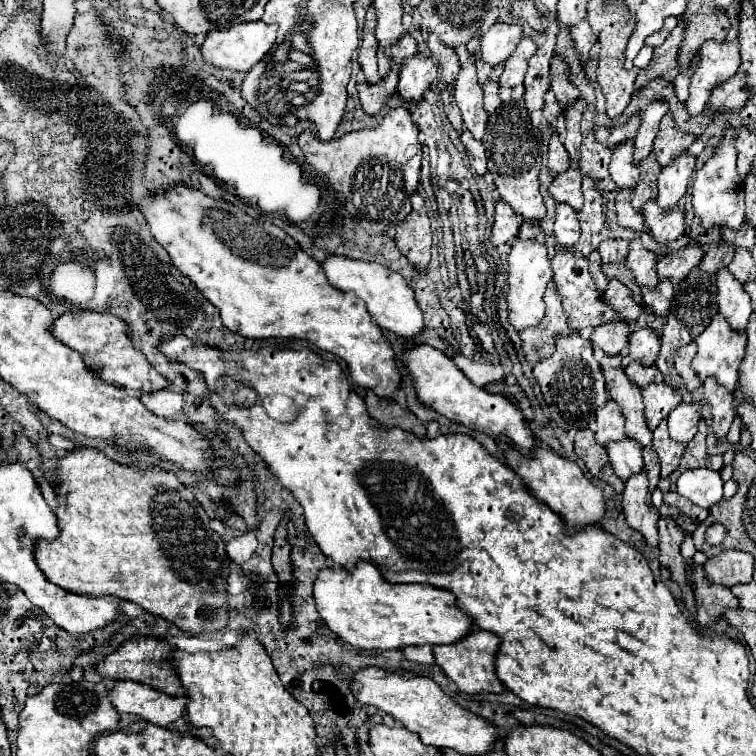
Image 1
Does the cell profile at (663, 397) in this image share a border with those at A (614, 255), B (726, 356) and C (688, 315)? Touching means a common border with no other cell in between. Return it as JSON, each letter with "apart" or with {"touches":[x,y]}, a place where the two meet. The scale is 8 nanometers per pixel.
{"A":"apart","B":"apart","C":{"touches":[673,388]}}

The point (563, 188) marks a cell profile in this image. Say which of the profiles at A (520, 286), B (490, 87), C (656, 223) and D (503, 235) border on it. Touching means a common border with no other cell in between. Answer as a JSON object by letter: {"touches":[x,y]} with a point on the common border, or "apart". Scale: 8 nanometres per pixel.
{"A":"apart","B":"apart","C":"apart","D":"apart"}

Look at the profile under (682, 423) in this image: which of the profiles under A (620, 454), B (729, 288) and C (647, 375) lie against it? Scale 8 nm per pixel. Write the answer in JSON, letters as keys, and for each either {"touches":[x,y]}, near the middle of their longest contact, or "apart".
{"A":"apart","B":"apart","C":"apart"}

